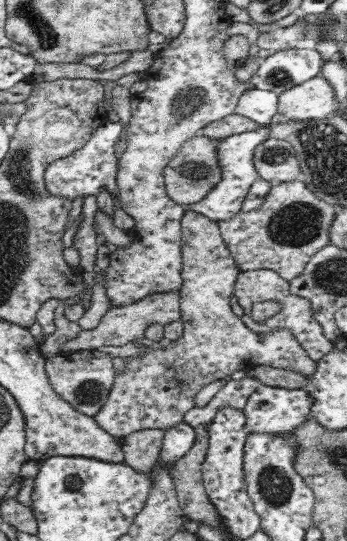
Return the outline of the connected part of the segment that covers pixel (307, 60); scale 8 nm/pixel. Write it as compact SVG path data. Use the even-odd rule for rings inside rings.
M291 49L278 51L262 60L255 88L283 94L309 79L321 76L323 61L317 49Z

